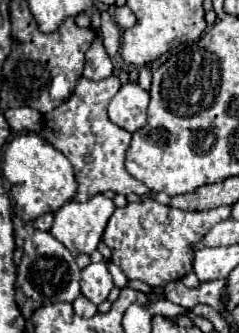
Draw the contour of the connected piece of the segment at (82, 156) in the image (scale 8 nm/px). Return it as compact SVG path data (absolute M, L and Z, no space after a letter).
M84 76L78 78L72 96L62 102L52 112L44 114L44 128L38 132L46 142L50 142L56 150L60 150L74 166L74 176L78 182L78 190L74 194L74 202L86 202L92 196L112 190L116 194L138 194L148 196L150 190L136 178L132 178L124 168L124 154L130 146L132 134L110 122L106 108L114 94L120 90L120 80L116 76L108 76L100 82L92 82Z

